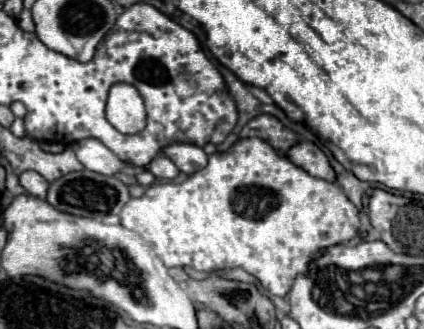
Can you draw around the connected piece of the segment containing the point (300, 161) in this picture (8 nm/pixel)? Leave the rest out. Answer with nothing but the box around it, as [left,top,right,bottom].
[286,142,336,182]

